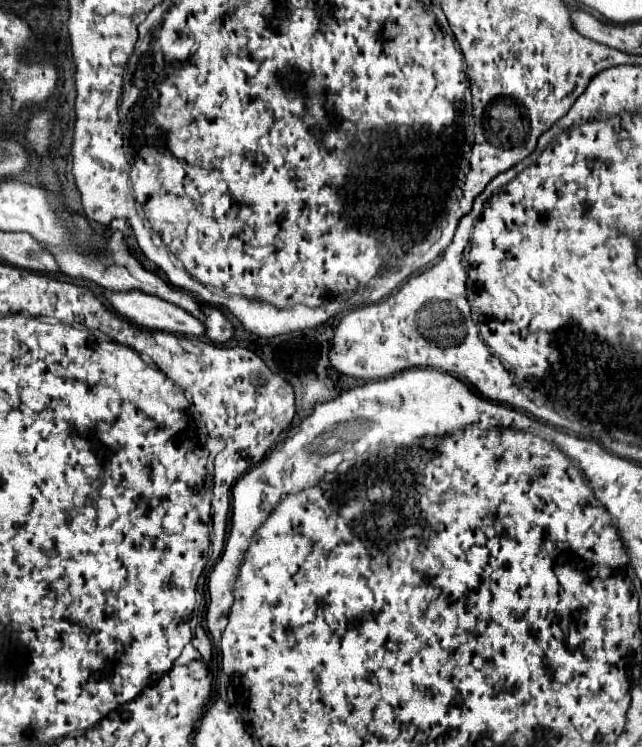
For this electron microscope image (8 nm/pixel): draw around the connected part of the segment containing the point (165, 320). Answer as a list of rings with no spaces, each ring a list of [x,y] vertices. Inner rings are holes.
[[[108,290],[104,292],[104,296],[110,300],[112,308],[120,316],[140,326],[184,336],[206,336],[206,326],[198,318],[158,296],[150,296],[144,292],[108,292]]]

